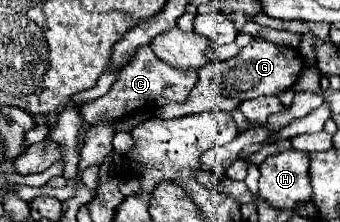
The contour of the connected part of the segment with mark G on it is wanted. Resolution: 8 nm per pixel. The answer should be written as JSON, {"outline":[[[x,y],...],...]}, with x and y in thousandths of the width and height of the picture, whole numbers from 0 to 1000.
{"outline":[[[753,158],[753,185],[724,203],[694,257],[594,302],[582,320],[582,374],[565,401],[559,437],[541,464],[482,473],[465,500],[465,527],[471,536],[524,536],[524,527],[547,527],[547,518],[571,518],[571,509],[594,509],[594,500],[618,500],[618,491],[653,491],[653,500],[682,509],[700,482],[653,482],[653,437],[724,455],[724,446],[747,446],[747,437],[771,437],[771,428],[818,428],[865,383],[888,302],[894,302],[894,275],[865,221],[800,203]]]}

